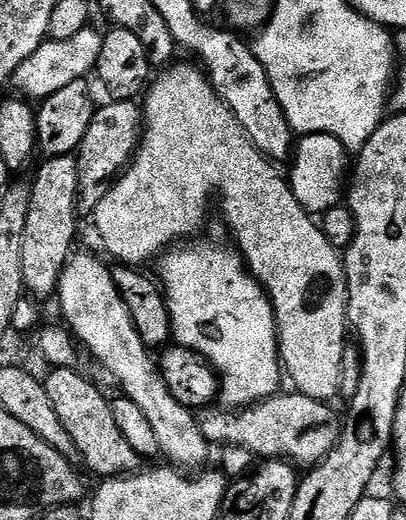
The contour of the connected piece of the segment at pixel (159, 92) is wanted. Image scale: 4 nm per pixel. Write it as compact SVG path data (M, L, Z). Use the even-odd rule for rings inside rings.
M172 64L170 67L164 68L163 73L154 78L150 82L149 88L146 90L145 98L147 102L142 102L143 110L143 136L139 138L139 148L135 150L134 157L131 158L130 165L122 170L121 176L112 185L111 190L105 195L105 199L101 199L101 203L95 208L93 220L95 220L95 229L99 232L99 237L103 240L103 245L107 248L107 253L120 265L129 265L132 267L143 267L146 261L154 262L164 251L172 248L180 239L191 239L196 236L195 233L203 225L203 220L207 217L207 204L211 201L214 193L219 193L219 201L223 204L223 217L227 220L227 225L231 228L231 233L235 236L233 245L241 254L246 266L254 275L256 281L263 286L267 292L267 297L271 301L271 306L275 312L275 330L279 333L279 359L282 368L291 376L291 381L296 390L304 393L309 399L317 399L318 401L327 403L332 399L338 398L338 384L341 380L342 353L345 345L349 341L349 326L347 324L347 280L345 279L345 267L340 250L333 247L333 243L329 243L329 239L325 239L320 222L316 220L311 213L303 209L301 203L294 197L288 178L286 176L279 177L279 173L274 164L269 160L266 153L262 153L260 149L252 143L246 131L241 127L241 123L237 123L237 119L233 115L233 111L229 106L220 99L215 93L215 88L207 80L206 72L198 64L179 65Z

